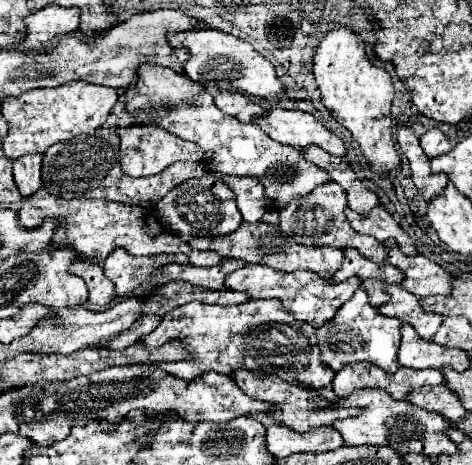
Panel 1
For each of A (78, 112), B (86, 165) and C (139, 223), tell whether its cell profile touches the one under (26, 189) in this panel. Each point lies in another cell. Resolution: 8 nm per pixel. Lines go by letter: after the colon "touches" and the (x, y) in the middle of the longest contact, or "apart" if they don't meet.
A: touches (27, 154)
B: touches (41, 171)
C: touches (34, 193)

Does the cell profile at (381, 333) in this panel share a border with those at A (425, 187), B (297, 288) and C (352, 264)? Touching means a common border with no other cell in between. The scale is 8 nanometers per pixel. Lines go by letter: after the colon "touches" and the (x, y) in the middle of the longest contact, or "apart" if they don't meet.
A: apart
B: touches (339, 309)
C: touches (367, 297)

